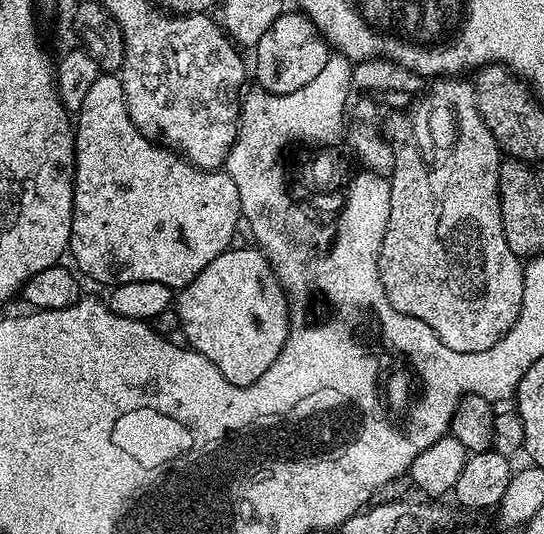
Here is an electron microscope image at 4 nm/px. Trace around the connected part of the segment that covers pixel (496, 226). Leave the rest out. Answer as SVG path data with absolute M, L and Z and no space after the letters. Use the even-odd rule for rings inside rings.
M436 79L427 86L426 92L432 99L432 105L436 107L436 113L432 115L434 121L428 125L428 133L420 133L422 137L414 142L418 153L430 153L432 157L427 157L425 163L430 163L432 169L430 173L422 173L422 161L412 159L405 163L397 164L395 171L390 178L392 186L390 187L390 220L386 222L386 235L382 235L382 251L378 259L380 268L380 278L384 293L388 297L389 303L393 305L400 313L405 313L408 317L422 319L438 335L450 351L462 351L463 353L473 353L474 351L486 351L486 347L494 347L498 339L518 319L522 311L522 287L524 286L524 265L521 258L510 251L510 243L506 243L506 235L502 231L502 215L500 214L500 196L498 195L498 171L502 160L502 150L500 144L490 135L486 123L476 106L476 94L473 86L468 85L464 79Z

